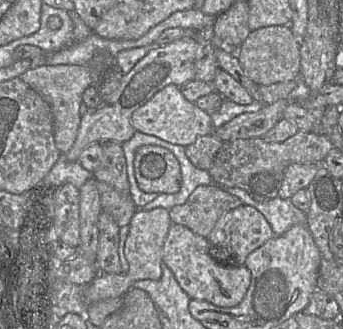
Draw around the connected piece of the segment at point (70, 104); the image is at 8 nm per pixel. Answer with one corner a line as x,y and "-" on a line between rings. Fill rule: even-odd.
42,65
27,70
20,76
31,89
39,93
50,105
54,118
54,142
57,149
66,154
73,146
80,127
79,107
86,88
93,85
87,65

